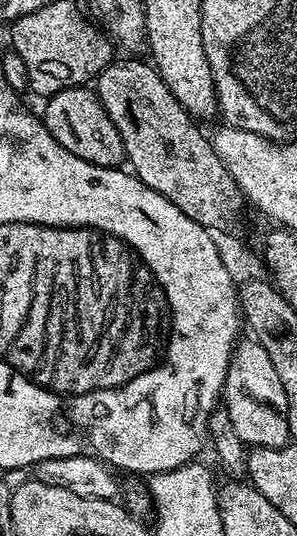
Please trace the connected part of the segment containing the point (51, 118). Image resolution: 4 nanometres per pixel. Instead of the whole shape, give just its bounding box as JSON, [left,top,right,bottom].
[43,86,126,167]

